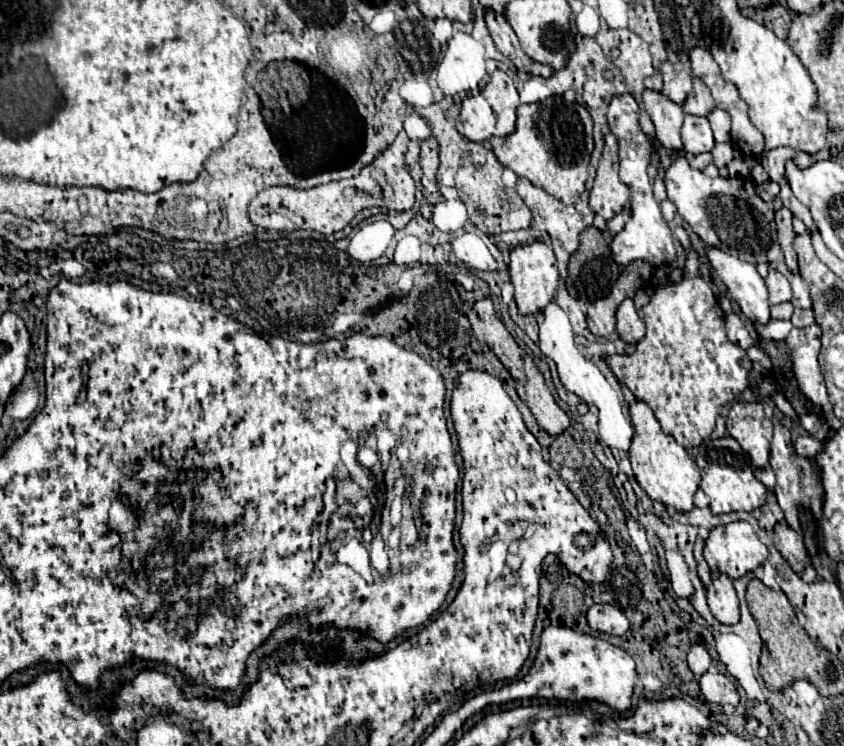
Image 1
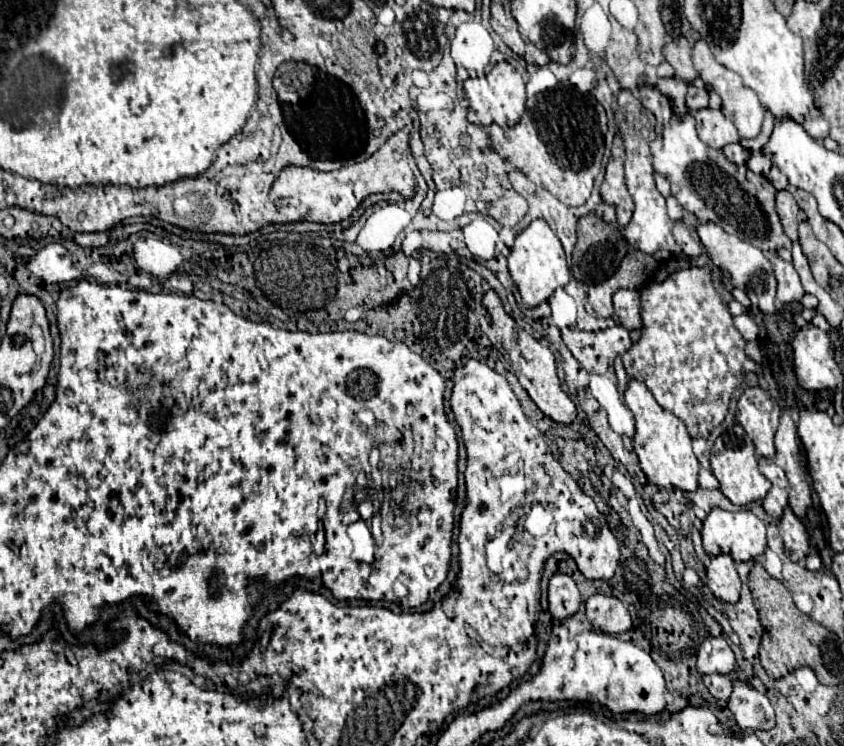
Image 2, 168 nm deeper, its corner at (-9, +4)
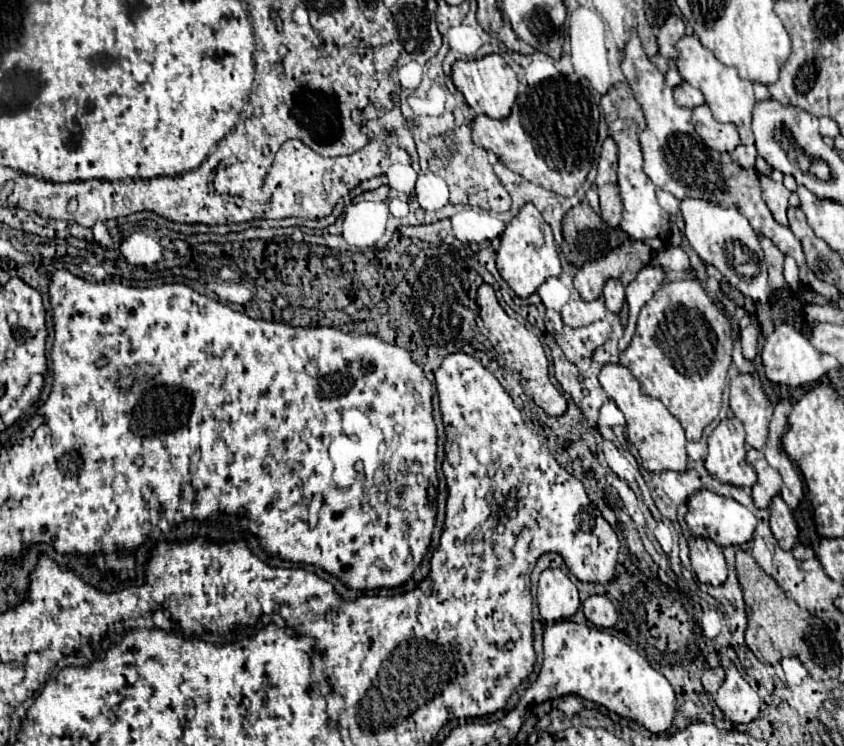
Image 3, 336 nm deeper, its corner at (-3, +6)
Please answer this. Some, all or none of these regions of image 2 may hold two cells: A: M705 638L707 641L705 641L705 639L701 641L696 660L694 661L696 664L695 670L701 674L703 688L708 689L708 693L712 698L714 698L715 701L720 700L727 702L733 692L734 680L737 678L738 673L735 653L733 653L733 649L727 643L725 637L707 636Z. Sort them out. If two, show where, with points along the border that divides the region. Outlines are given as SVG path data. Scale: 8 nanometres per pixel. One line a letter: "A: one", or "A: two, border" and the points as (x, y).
A: two, border (736, 673), (705, 673), (702, 676)

